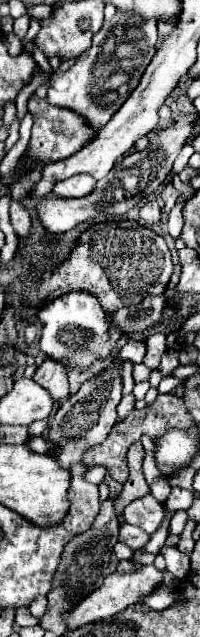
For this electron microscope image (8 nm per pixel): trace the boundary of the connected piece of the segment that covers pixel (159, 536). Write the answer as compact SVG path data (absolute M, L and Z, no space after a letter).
M168 514L164 516L164 522L162 522L162 526L150 536L150 540L148 540L148 544L144 546L144 550L148 550L148 552L152 552L152 554L156 554L160 548L162 548L162 544L164 544L164 540L166 540L166 536L168 536Z

